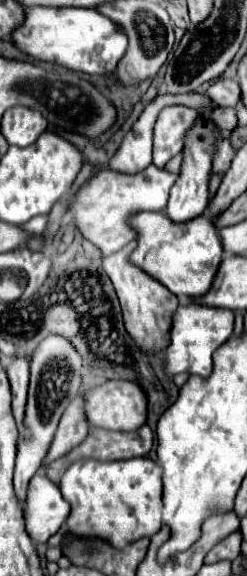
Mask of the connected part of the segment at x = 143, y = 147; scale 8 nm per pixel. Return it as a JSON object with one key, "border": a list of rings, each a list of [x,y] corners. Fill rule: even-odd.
{"border":[[[201,93],[186,95],[159,94],[155,96],[139,120],[131,126],[131,130],[125,134],[121,146],[109,160],[109,168],[123,172],[123,174],[137,174],[145,170],[151,164],[151,146],[153,146],[153,124],[159,114],[159,110],[167,104],[183,104],[199,110],[202,107],[214,108],[216,105],[207,96]]]}

